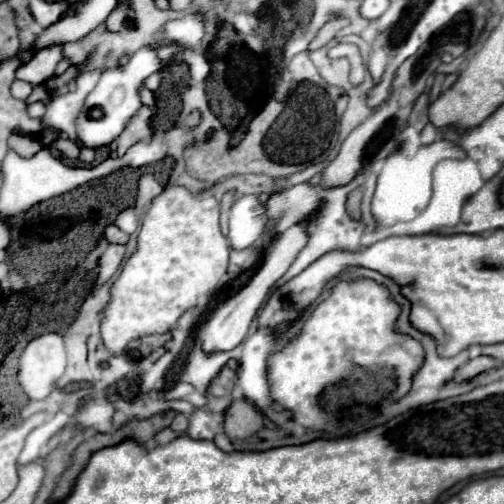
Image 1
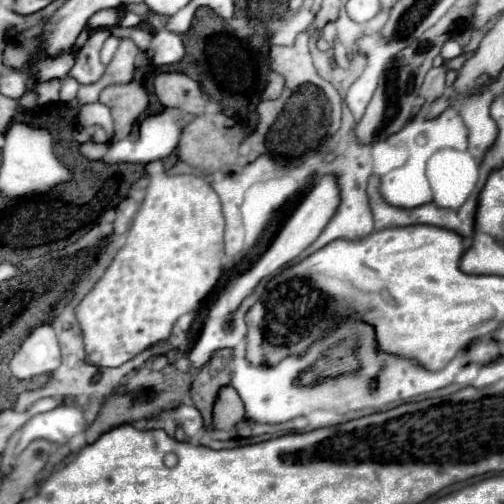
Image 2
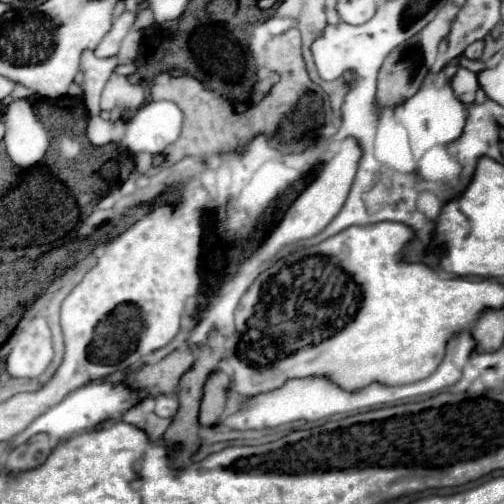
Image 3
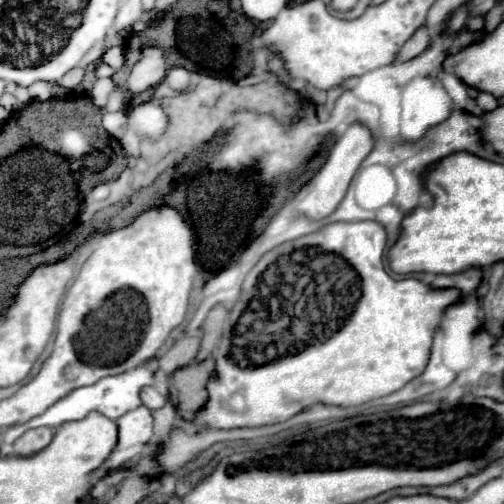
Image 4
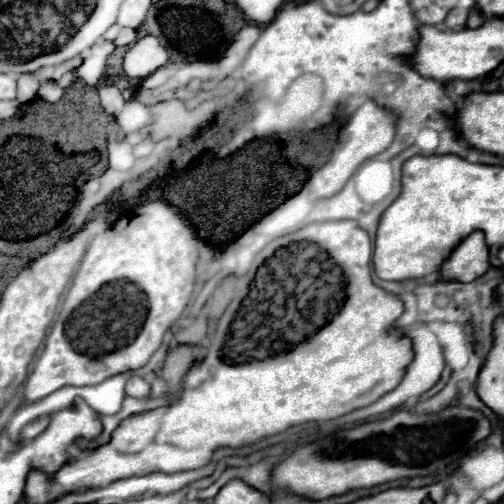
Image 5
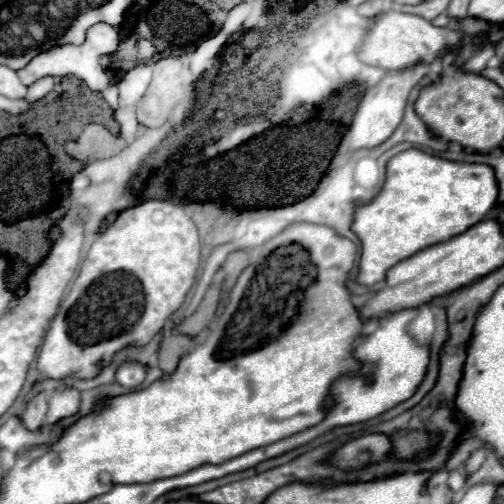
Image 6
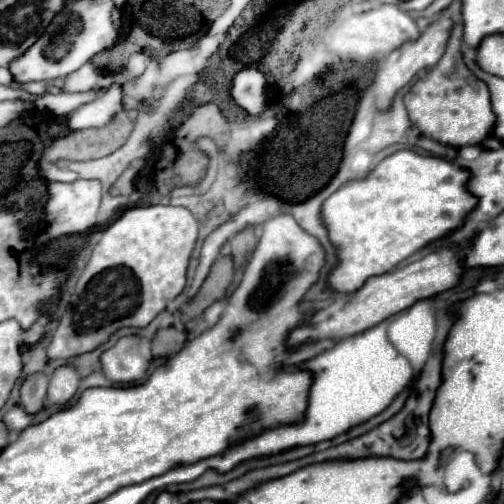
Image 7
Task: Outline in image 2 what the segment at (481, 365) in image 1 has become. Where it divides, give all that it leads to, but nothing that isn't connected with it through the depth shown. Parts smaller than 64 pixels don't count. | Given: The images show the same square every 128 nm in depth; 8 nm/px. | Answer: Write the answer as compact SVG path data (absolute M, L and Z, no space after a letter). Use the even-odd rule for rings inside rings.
M476 340L468 346L468 362L492 362L500 356L500 346L496 340Z

